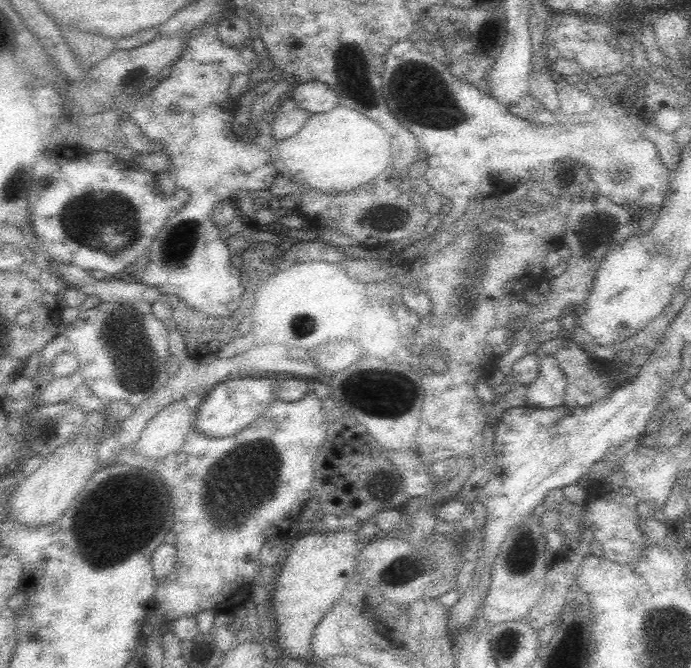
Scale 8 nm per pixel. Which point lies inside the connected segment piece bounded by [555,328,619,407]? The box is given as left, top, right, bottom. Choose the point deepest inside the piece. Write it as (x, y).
(584, 386)

